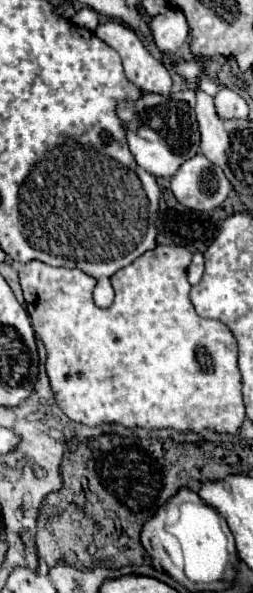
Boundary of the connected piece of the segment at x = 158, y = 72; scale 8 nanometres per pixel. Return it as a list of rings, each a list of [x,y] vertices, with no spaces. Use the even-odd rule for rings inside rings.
[[[119,21],[101,23],[95,35],[113,47],[125,67],[127,79],[143,93],[171,93],[171,75],[161,61],[157,61],[143,45],[143,41]]]

